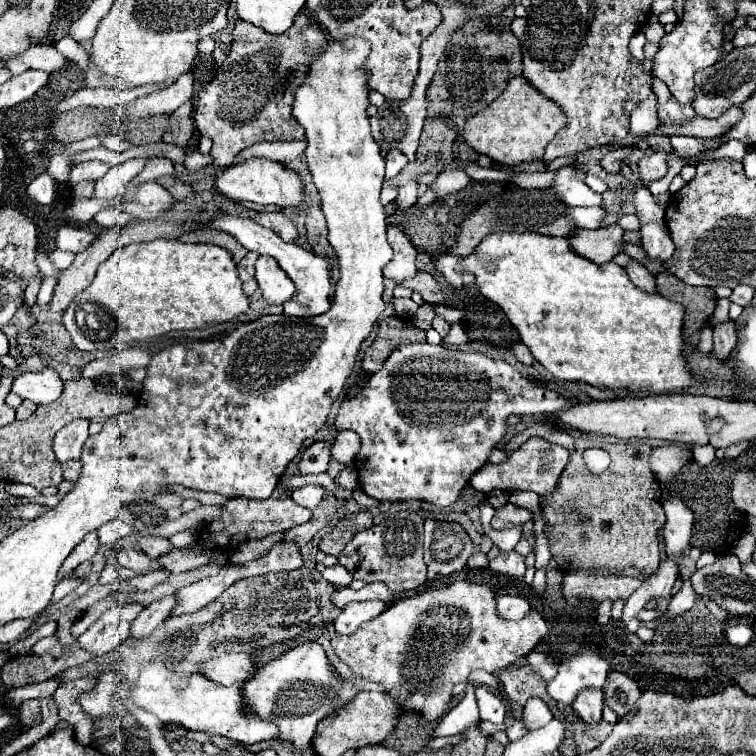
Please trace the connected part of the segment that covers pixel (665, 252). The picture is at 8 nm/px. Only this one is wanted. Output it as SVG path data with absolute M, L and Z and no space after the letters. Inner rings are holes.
M637 189L635 193L635 207L637 217L641 219L641 235L643 235L643 249L647 259L653 261L667 261L671 259L675 245L669 237L669 233L663 229L665 221L665 209L661 209L649 189Z

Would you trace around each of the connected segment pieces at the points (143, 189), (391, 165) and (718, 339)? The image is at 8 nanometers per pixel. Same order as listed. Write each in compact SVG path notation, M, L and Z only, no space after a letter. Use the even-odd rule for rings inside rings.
M147 181L135 189L131 201L123 205L125 213L131 213L139 219L155 219L161 213L169 211L175 205L175 199L155 181Z
M389 151L389 157L385 157L387 161L387 175L385 179L393 179L401 173L401 169L407 165L407 157L401 151Z
M721 323L715 327L715 343L713 343L713 355L717 359L727 359L731 349L737 345L737 333L735 333L735 323Z

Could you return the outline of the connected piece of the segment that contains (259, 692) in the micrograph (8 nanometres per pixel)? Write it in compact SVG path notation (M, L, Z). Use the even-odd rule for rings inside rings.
M303 643L279 659L263 665L245 685L243 685L243 701L247 701L247 709L255 713L255 717L263 717L279 727L277 741L291 743L293 751L305 755L315 727L327 713L341 709L347 701L351 701L359 689L335 675L325 649L319 643Z

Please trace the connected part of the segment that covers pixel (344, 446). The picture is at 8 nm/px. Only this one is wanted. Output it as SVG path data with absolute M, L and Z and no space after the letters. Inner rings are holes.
M339 431L331 449L331 459L337 461L339 465L353 465L357 453L359 453L359 435L355 435L353 431Z

